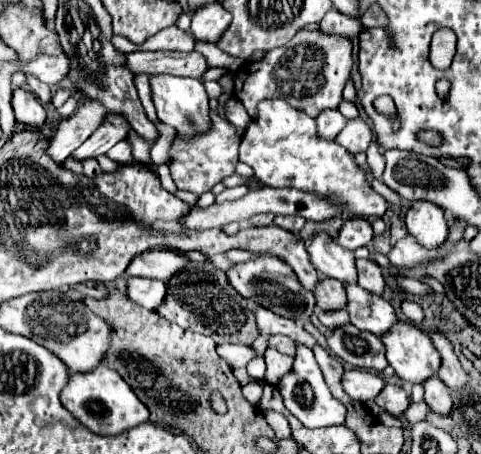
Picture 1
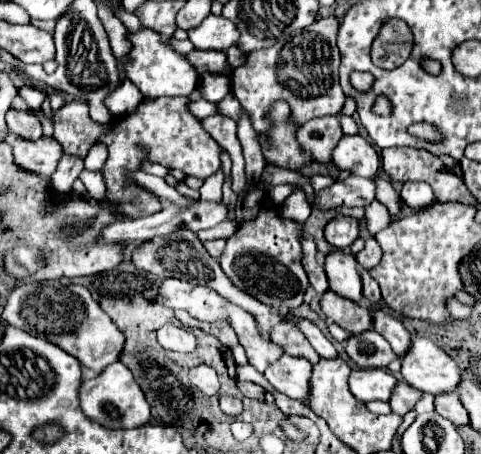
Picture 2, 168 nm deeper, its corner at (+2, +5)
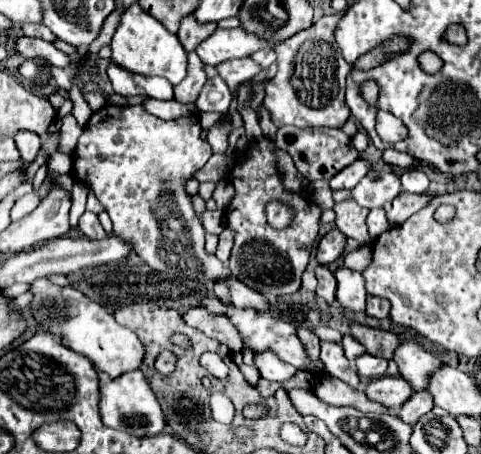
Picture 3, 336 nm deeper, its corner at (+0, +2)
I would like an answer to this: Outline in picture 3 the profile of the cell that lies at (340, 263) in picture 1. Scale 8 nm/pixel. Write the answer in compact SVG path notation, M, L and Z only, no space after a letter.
M346 267L336 269L336 281L338 281L338 295L336 301L340 307L350 309L350 311L364 311L366 309L366 287L364 287L364 277L358 271L350 271Z

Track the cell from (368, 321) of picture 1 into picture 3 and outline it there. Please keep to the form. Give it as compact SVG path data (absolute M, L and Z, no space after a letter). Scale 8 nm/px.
M402 343L400 349L396 349L394 361L398 363L400 377L406 379L414 391L426 391L430 375L442 365L438 357L416 343Z

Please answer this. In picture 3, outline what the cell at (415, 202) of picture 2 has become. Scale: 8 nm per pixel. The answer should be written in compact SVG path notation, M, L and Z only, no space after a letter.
M404 169L400 179L402 179L402 189L408 193L426 193L428 191L428 177L422 169Z

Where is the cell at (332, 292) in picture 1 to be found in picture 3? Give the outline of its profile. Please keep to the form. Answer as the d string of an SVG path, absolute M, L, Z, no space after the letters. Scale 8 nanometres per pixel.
M356 321L350 323L350 331L352 331L352 337L358 339L366 347L366 351L374 357L392 359L394 351L400 347L400 339L392 331L372 329L372 327L366 327L366 325L358 325Z

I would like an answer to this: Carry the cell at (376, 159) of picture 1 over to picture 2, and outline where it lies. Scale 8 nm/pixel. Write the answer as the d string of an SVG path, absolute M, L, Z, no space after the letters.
M376 178L376 182L378 182L376 200L380 200L380 202L390 210L392 216L396 216L398 210L400 210L400 196L396 194L396 190L392 188L392 184L390 184L388 180L384 180L384 178Z

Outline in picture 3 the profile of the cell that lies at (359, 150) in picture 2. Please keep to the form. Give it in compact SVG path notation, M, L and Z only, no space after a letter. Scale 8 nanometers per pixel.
M358 159L356 163L352 163L350 167L342 169L340 173L336 173L332 179L330 179L330 189L332 191L338 191L338 189L354 189L360 179L368 173L370 165L364 161L364 159Z

